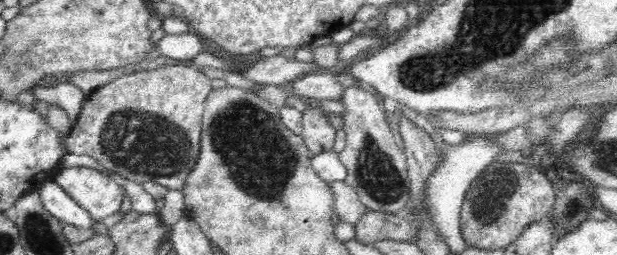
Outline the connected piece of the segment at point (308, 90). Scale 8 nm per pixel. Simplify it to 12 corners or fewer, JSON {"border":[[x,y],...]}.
{"border":[[331,73],[291,81],[302,99],[341,100],[346,87]]}

